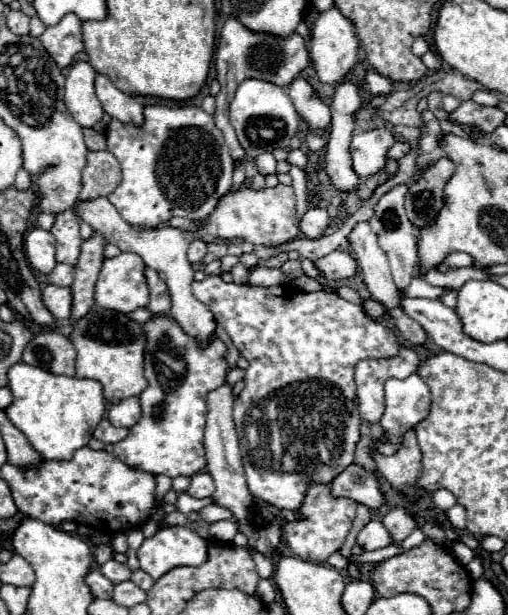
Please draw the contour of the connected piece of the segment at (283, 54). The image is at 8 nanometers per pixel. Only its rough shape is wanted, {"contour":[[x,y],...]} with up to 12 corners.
{"contour":[[225,21],[214,56],[215,125],[235,167],[247,161],[229,123],[245,79],[287,87],[309,63],[305,39],[277,41]]}

